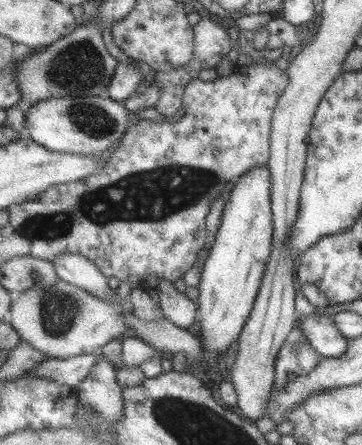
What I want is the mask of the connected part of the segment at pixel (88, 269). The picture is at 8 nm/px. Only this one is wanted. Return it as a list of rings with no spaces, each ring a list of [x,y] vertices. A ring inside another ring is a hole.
[[[62,253],[51,263],[61,281],[84,289],[101,301],[111,301],[114,297],[114,290],[107,286],[108,277],[82,255]]]

